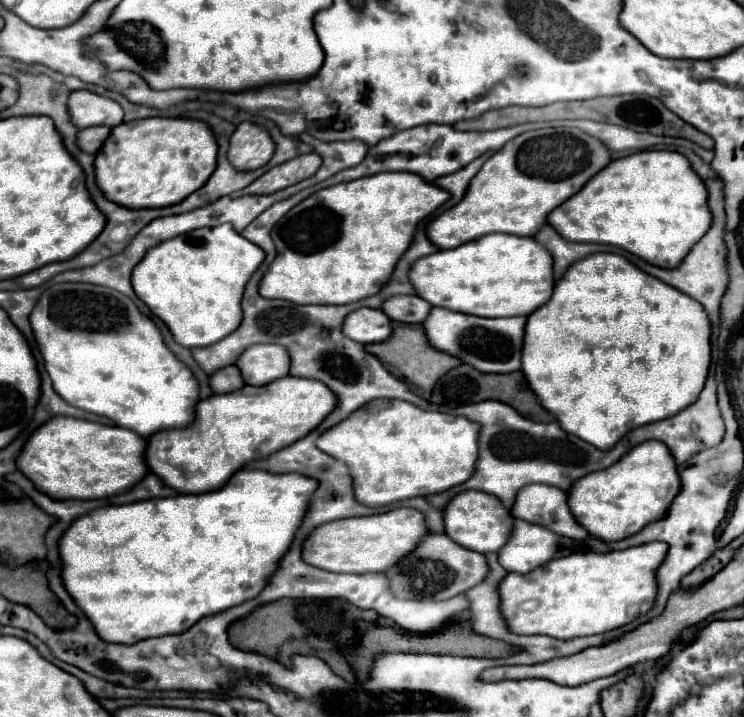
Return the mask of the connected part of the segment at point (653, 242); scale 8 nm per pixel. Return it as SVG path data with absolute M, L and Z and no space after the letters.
M646 150L612 160L578 194L558 206L548 216L548 222L568 242L612 244L654 266L676 268L676 264L680 264L680 260L684 260L684 256L692 250L692 244L704 236L708 224L712 224L712 214L708 212L708 188L704 188L704 180L692 172L692 164L688 164L686 156L668 150Z

